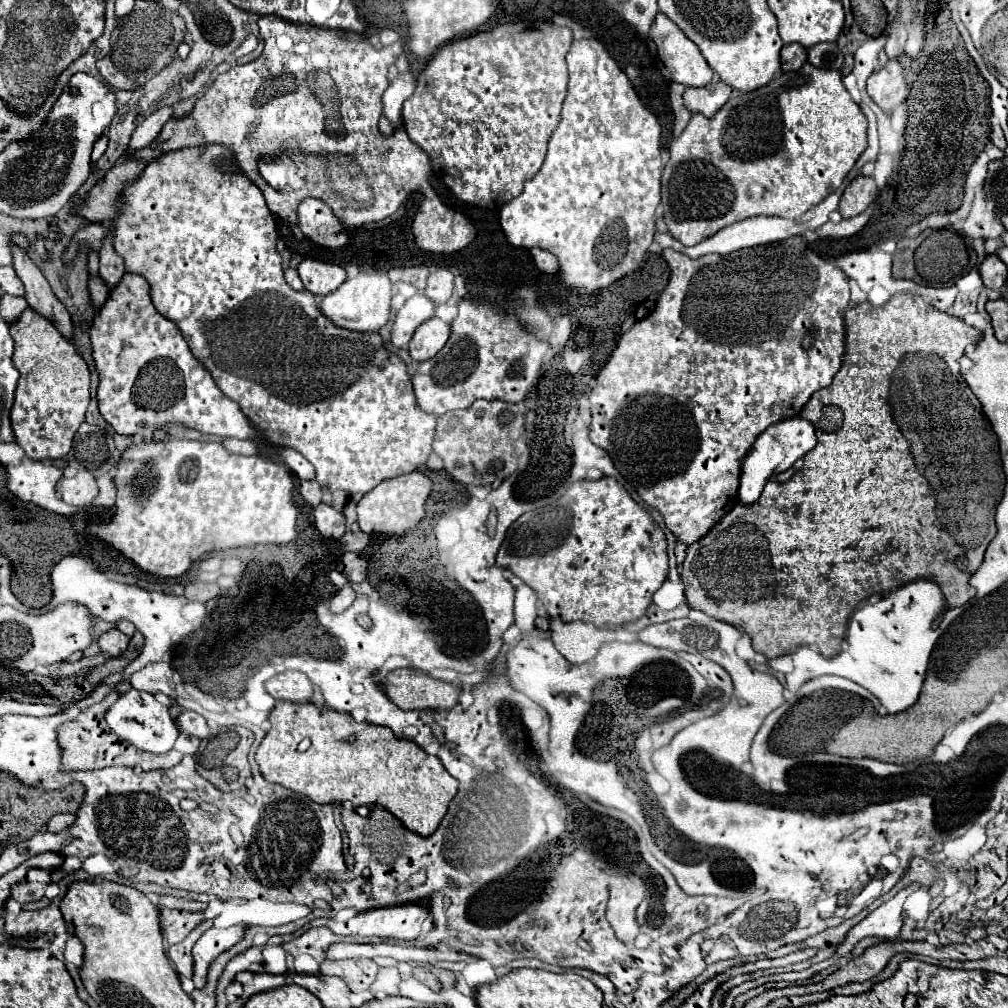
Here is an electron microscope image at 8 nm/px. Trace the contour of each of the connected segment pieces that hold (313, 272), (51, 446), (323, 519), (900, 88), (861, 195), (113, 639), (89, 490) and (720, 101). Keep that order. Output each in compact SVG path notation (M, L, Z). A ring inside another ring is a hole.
M303 259L297 271L303 281L303 287L313 295L327 295L339 289L339 285L345 281L343 267L317 259Z
M25 309L19 321L11 325L11 337L15 341L13 363L21 373L11 409L15 441L37 461L65 457L73 445L75 431L85 421L91 383L89 367L73 343L33 309Z
M319 503L315 507L315 525L321 531L321 535L327 539L339 539L347 531L343 513L335 511L331 505L325 503Z
M889 61L883 69L875 71L867 79L869 97L885 111L893 113L909 95L909 87L903 77L903 67L899 61Z
M859 175L845 187L845 191L841 195L841 201L839 201L839 213L845 219L855 217L855 215L863 213L873 203L875 197L877 197L875 179Z
M111 629L107 633L103 633L99 639L97 639L101 651L109 657L117 657L119 653L123 653L123 649L127 649L129 645L129 637L123 635L119 629Z
M81 471L81 473L77 473L71 479L63 477L57 483L57 491L61 493L61 499L65 503L75 505L75 507L83 507L83 509L91 507L93 499L99 493L97 483L95 483L95 477L89 471Z
M713 81L703 89L687 87L683 91L683 103L691 113L701 113L705 117L713 117L719 107L723 107L731 97L731 87L723 85L723 81Z

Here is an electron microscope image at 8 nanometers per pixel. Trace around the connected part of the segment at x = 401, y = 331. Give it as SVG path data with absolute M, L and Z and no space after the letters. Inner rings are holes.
M425 295L411 297L395 315L395 323L391 327L391 343L397 349L405 347L411 341L413 331L433 315L435 315L435 303L429 297Z

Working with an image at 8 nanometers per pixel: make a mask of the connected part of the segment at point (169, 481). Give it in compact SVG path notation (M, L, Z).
M143 439L141 443L133 443L121 453L113 483L117 487L115 515L105 523L98 516L87 532L101 537L143 571L157 577L181 577L191 569L193 561L211 551L253 547L259 543L289 543L295 537L297 509L291 503L293 479L287 467L257 455L233 455L217 441Z

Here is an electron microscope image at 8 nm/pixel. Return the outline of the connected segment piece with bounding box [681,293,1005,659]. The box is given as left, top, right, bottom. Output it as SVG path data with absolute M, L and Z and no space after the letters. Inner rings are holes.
M899 293L891 297L879 309L871 303L849 307L845 311L845 319L845 355L842 358L841 369L827 389L819 389L813 393L813 397L805 405L805 415L801 413L801 417L811 421L817 429L817 445L803 457L803 467L785 483L765 483L761 497L755 505L735 505L723 517L723 521L717 523L703 539L687 547L687 557L681 565L681 579L685 583L685 597L689 607L705 611L707 615L717 617L725 623L739 625L745 633L749 633L753 649L757 653L763 653L767 659L787 655L799 645L813 645L823 657L835 657L843 645L845 625L859 603L867 601L875 593L887 595L891 591L897 591L901 585L907 585L917 579L937 583L949 607L965 605L971 597L975 597L975 589L969 585L969 573L973 575L979 569L987 545L997 533L995 521L987 521L987 529L983 529L983 533L979 533L977 537L981 511L991 511L991 499L1003 495L1005 487L999 441L995 431L991 429L989 419L981 409L979 399L965 385L965 379L959 373L959 359L963 357L965 347L975 345L977 341L981 341L983 335L977 329L963 323L961 319L941 313L935 307L927 305L923 299L915 299L915 295L909 293Z

